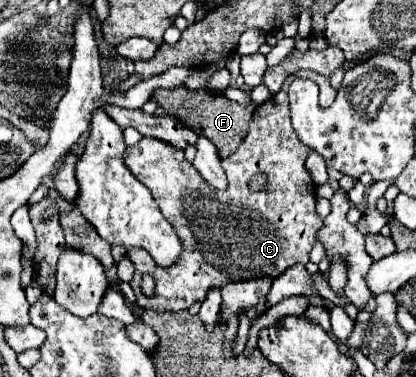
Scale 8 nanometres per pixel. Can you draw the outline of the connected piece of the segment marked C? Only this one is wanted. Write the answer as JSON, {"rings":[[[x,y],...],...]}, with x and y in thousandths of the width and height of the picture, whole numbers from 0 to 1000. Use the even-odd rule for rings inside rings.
{"rings":[[[709,199],[695,202],[673,249],[659,249],[615,286],[596,361],[572,398],[534,430],[548,462],[548,499],[534,509],[495,493],[476,451],[447,430],[442,403],[399,387],[399,377],[341,366],[327,387],[303,393],[303,440],[365,504],[394,578],[423,599],[442,647],[438,684],[399,716],[370,706],[370,690],[346,660],[308,663],[308,684],[322,700],[313,759],[332,790],[332,812],[380,828],[428,828],[466,801],[486,801],[500,769],[534,764],[548,748],[635,732],[668,737],[707,700],[740,700],[774,584],[755,557],[760,504],[731,440],[750,393],[716,366],[697,329],[692,228],[707,210]],[[611,456],[639,456],[649,488],[639,509],[601,509],[596,483]],[[341,727],[361,727],[375,743],[370,790],[351,790],[337,775]]]}

